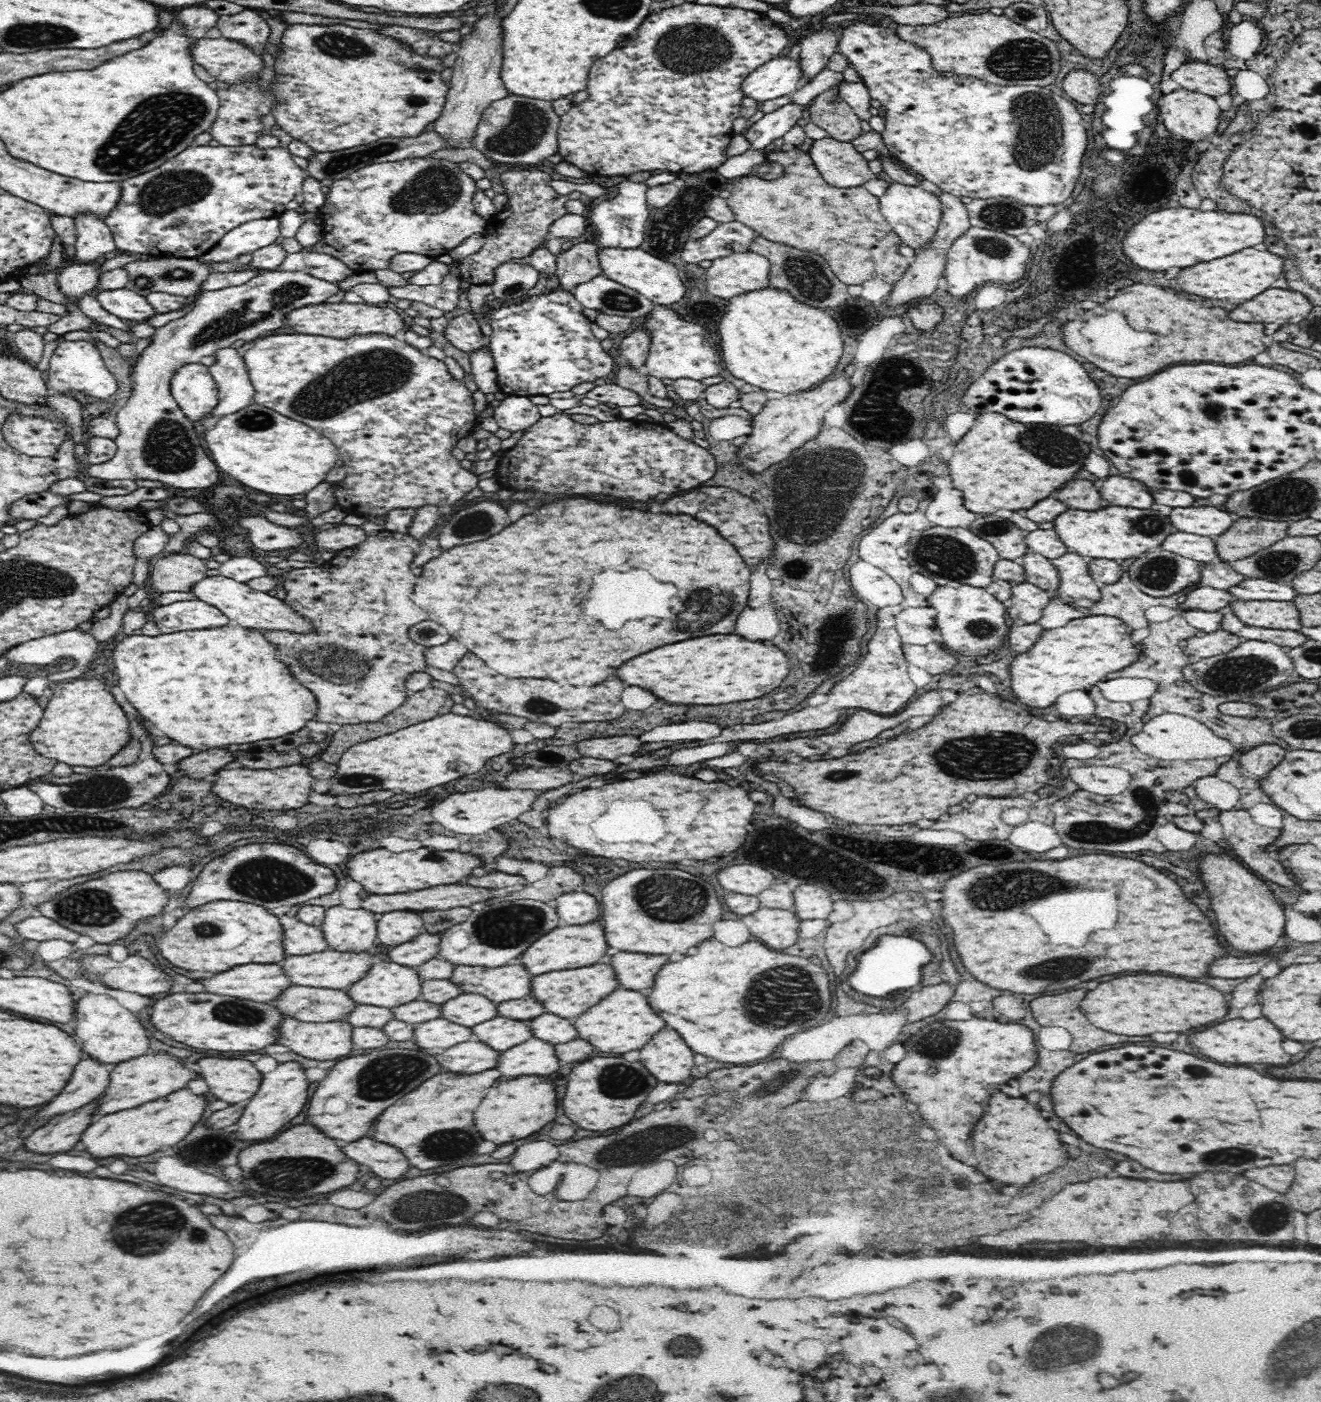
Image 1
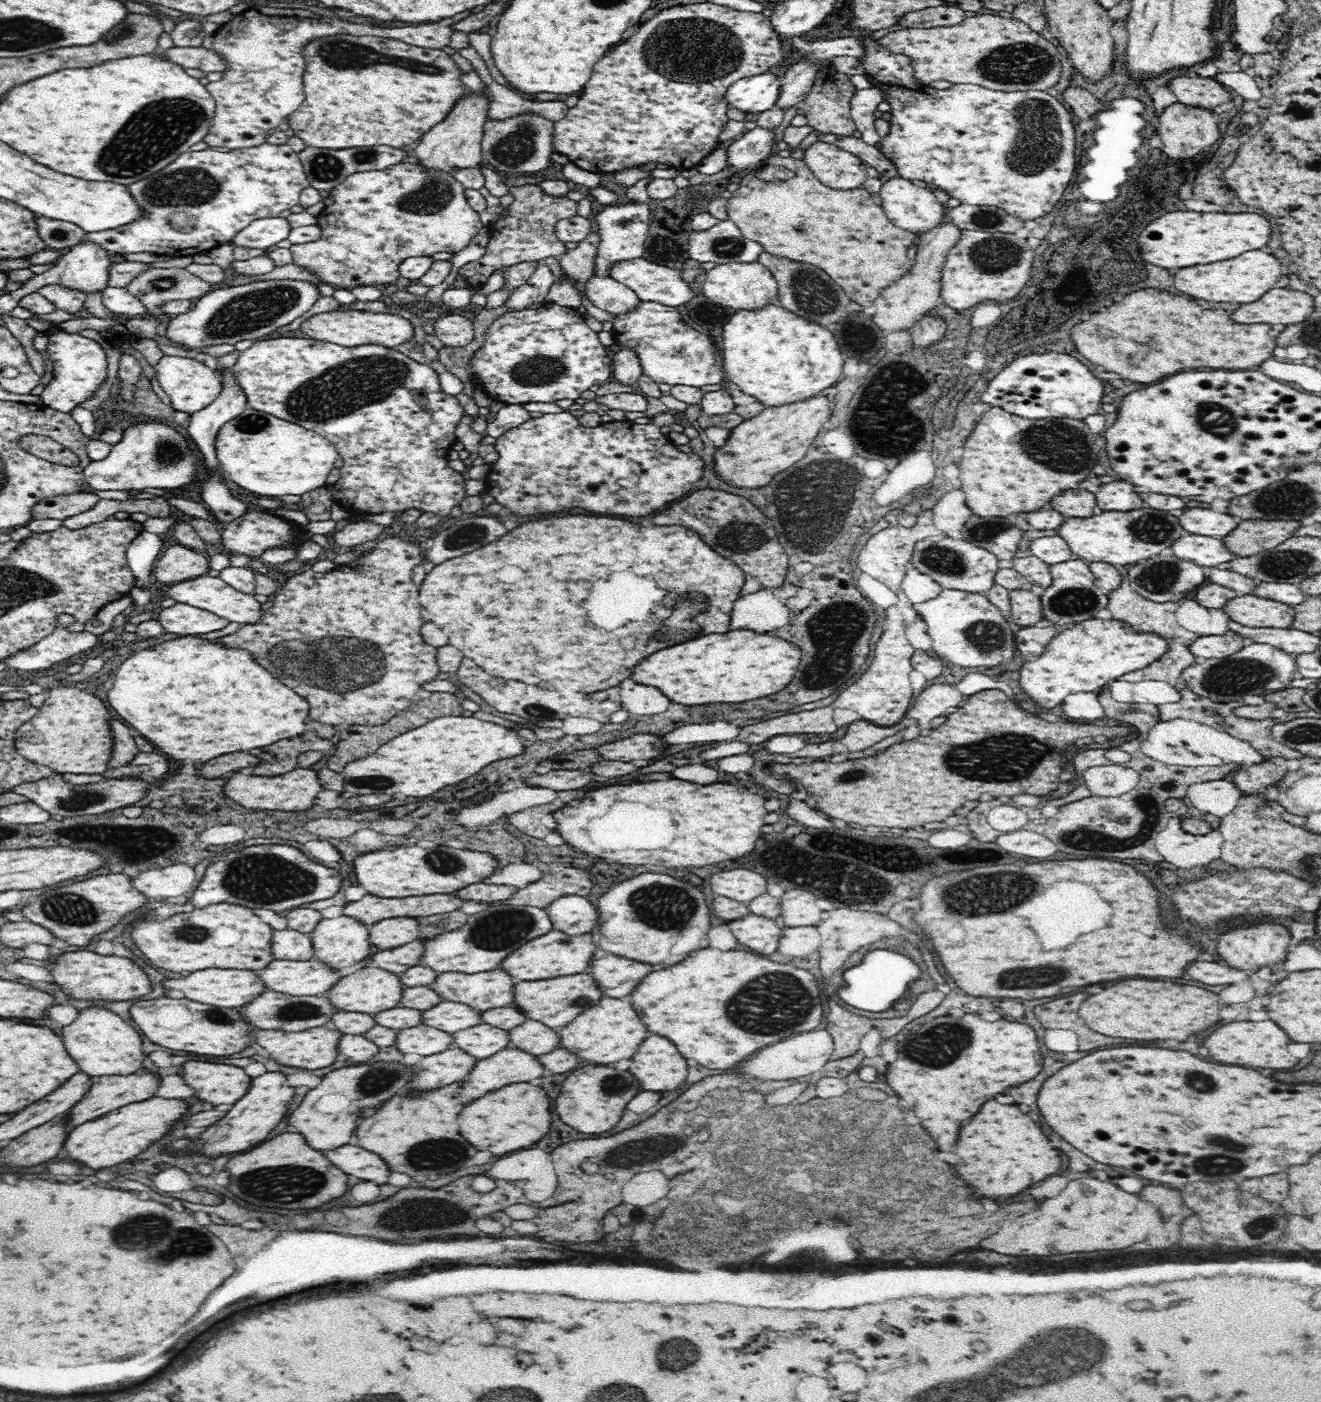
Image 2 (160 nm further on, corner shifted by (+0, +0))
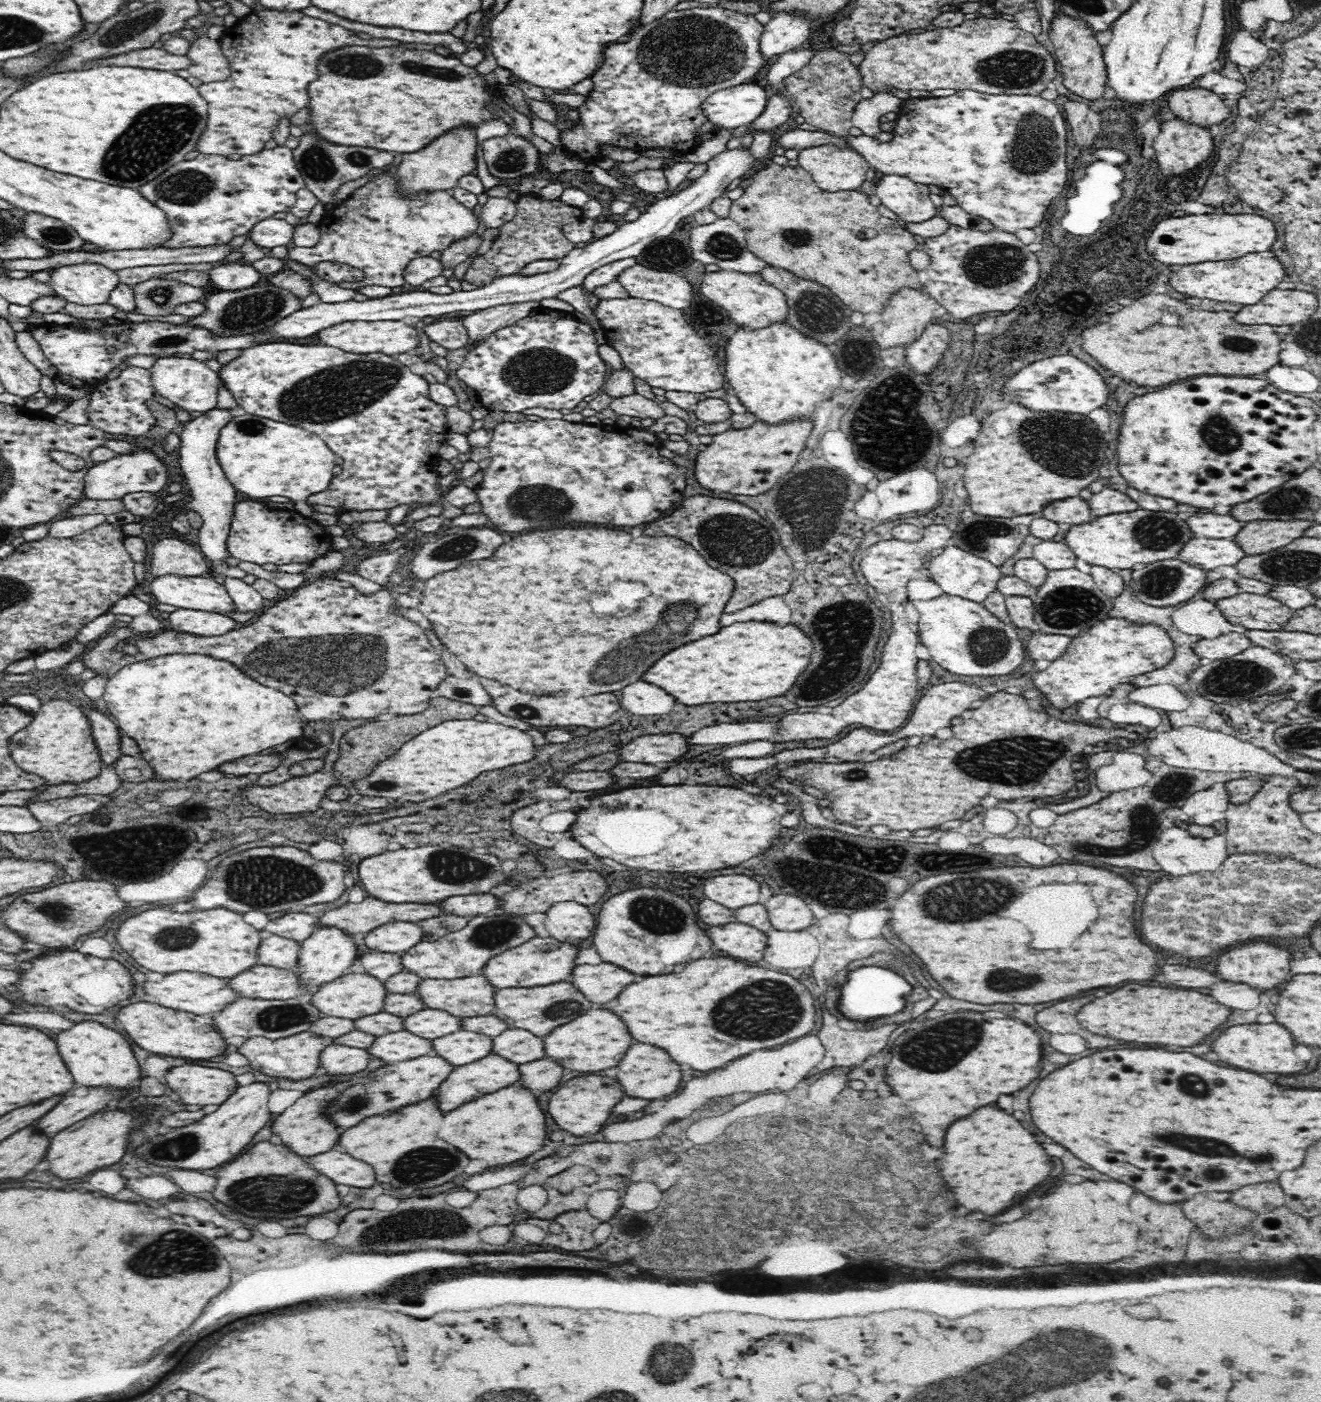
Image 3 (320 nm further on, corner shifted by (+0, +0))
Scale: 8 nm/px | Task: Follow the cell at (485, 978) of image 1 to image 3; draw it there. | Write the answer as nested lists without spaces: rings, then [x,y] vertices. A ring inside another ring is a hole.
[[[482,973],[466,977],[456,977],[453,980],[422,979],[417,988],[417,994],[421,996],[425,1008],[438,1008],[458,1018],[494,1015],[496,988],[491,980]]]

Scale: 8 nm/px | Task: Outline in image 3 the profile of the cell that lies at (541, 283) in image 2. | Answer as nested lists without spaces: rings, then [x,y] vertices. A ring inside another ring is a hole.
[[[532,301],[500,304],[465,316],[463,325],[469,336],[467,344],[482,344],[494,329],[504,328],[505,325],[510,325],[514,321],[528,316],[540,306],[539,302]]]

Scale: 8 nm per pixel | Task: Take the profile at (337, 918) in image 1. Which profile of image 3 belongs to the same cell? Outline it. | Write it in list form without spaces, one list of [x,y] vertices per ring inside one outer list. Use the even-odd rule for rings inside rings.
[[[322,925],[312,936],[300,943],[300,958],[295,968],[295,972],[303,978],[305,984],[310,988],[317,989],[320,986],[336,981],[353,971],[353,967],[358,960],[358,950],[352,935],[346,929],[338,925]]]

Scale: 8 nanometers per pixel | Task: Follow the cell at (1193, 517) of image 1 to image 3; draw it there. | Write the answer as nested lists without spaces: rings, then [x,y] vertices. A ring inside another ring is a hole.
[[[1207,510],[1205,513],[1190,515],[1186,524],[1195,538],[1234,540],[1244,522],[1236,520],[1230,513],[1212,513]]]

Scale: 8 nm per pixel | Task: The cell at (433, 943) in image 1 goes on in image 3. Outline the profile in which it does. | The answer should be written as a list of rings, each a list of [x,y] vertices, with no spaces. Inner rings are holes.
[[[371,951],[370,954],[358,958],[353,970],[372,974],[372,977],[378,977],[380,981],[386,982],[390,976],[403,971],[402,956],[398,953]]]

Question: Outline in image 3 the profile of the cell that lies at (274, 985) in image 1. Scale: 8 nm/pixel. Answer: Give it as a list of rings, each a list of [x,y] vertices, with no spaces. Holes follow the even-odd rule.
[[[176,972],[164,976],[160,982],[144,982],[143,986],[146,998],[156,1004],[172,1006],[184,1012],[208,1016],[223,1011],[227,1004],[234,1003],[240,998],[239,991],[236,991],[227,978],[214,978],[200,972]]]

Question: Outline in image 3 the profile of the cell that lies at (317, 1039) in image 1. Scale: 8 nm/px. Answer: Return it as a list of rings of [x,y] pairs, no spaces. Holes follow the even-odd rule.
[[[299,1032],[284,1038],[269,1039],[268,1037],[254,1036],[235,1048],[248,1059],[250,1068],[274,1078],[287,1078],[288,1080],[302,1080],[312,1078],[320,1071],[319,1054],[326,1046],[333,1043],[329,1036],[319,1036],[318,1033]]]

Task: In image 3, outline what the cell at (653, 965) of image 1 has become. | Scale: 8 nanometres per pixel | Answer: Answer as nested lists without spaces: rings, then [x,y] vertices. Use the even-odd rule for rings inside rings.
[[[602,961],[598,965],[576,965],[570,981],[596,1006],[606,1006],[629,984],[638,980],[631,970]]]

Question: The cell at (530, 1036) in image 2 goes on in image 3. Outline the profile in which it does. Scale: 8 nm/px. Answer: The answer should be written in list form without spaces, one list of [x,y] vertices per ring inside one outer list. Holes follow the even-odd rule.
[[[508,1028],[494,1037],[491,1053],[521,1065],[544,1058],[545,1052],[542,1036],[536,1036],[530,1029]]]

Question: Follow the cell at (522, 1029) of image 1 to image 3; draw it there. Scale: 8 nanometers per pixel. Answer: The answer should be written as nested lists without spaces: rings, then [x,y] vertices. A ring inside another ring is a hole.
[[[460,1029],[434,1041],[434,1053],[446,1057],[451,1064],[464,1066],[488,1056],[494,1048],[494,1038],[486,1033]]]

